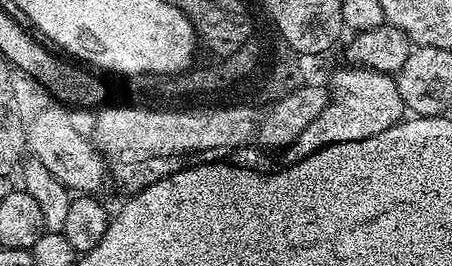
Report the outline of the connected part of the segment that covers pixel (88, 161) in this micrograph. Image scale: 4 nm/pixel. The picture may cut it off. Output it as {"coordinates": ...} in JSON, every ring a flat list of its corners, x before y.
{"coordinates":[[67,109,40,110,26,126,26,150,31,157,37,158,59,182,69,191,84,196,95,195,100,186,101,171,104,168,104,155,96,149,93,139,88,138,72,123]]}

